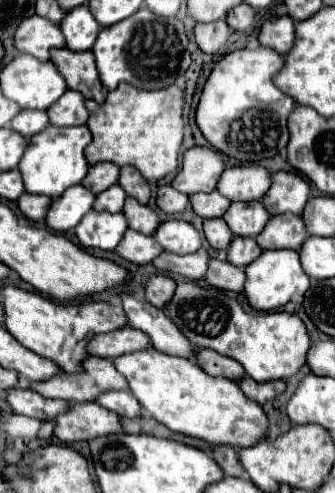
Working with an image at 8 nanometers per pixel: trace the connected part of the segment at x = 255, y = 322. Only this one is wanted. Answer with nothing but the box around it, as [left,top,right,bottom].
[166,282,310,382]

